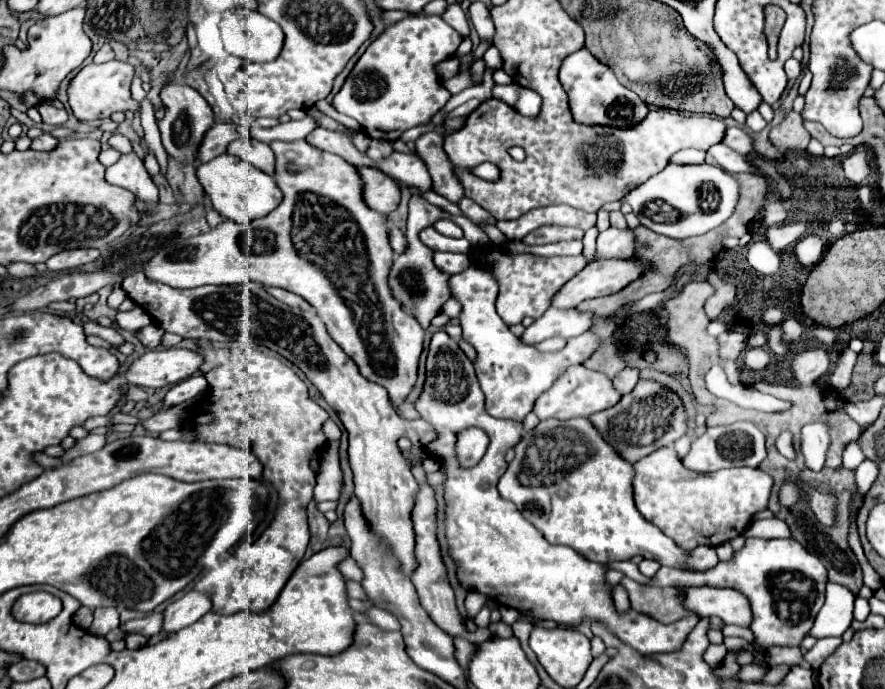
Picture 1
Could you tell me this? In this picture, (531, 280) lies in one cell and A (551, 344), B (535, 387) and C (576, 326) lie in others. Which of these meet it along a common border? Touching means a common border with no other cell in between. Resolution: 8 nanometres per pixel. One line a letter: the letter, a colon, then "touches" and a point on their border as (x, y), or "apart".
A: apart
B: touches (497, 292)
C: touches (541, 315)

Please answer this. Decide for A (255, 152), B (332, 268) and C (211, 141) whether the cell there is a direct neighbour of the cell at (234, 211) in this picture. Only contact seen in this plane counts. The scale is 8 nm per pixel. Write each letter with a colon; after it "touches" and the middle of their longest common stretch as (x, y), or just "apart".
A: touches (249, 163)
B: touches (264, 215)
C: touches (213, 158)

